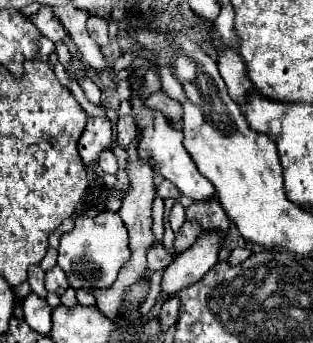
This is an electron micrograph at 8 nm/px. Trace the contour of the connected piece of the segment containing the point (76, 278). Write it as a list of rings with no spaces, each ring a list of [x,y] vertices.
[[[103,211],[93,217],[75,219],[75,227],[69,233],[61,235],[57,265],[65,271],[69,287],[93,291],[111,287],[117,279],[117,273],[129,259],[131,259],[131,249],[129,249],[127,227],[123,225],[119,213]]]

